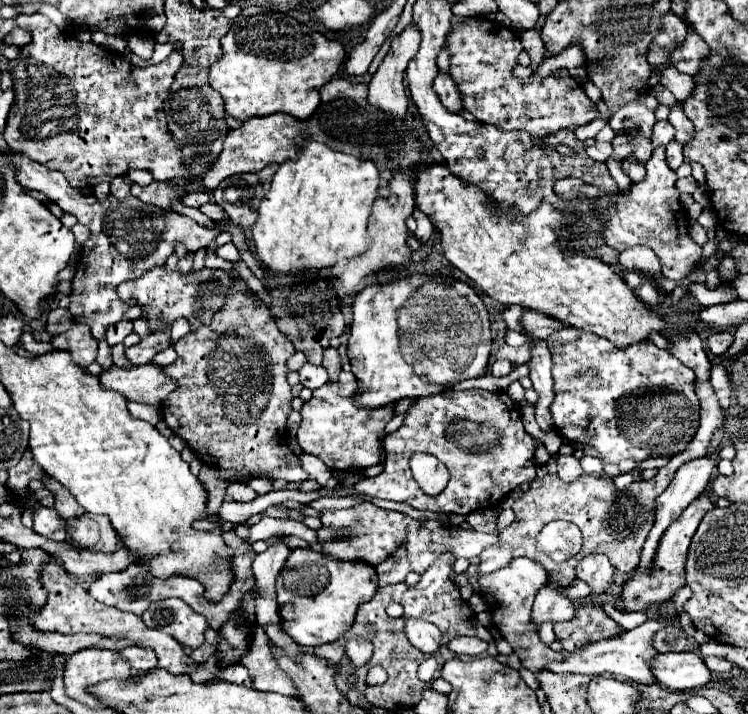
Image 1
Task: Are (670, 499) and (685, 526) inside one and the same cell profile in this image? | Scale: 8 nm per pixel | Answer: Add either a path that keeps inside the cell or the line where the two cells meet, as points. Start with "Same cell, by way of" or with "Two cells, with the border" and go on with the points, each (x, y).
Two cells, with the border (636, 571), (649, 572), (665, 530), (677, 518), (682, 516), (682, 513), (697, 496), (707, 491)

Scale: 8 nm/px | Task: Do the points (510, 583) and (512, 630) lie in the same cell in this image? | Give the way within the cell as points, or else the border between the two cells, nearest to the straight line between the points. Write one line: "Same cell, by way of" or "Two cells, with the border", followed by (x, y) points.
Same cell, by way of (515, 607)

